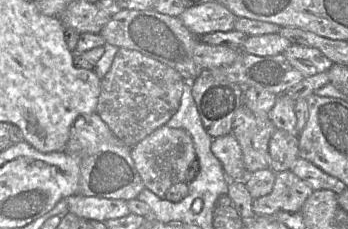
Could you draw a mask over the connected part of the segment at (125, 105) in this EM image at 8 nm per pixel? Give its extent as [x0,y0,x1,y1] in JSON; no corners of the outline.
[95,48,185,148]

